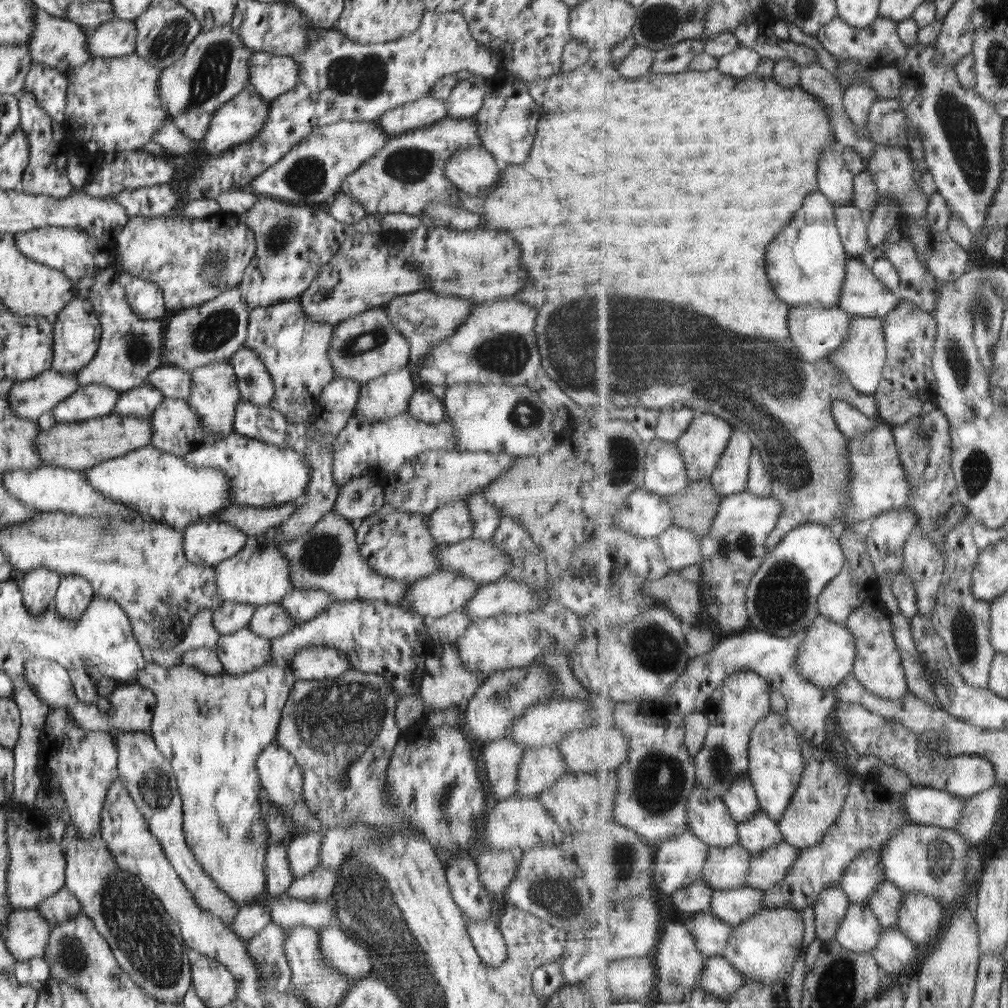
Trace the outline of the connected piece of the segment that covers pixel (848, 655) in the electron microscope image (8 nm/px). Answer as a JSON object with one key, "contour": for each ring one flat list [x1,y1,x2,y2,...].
{"contour":[[823,614,807,630,801,652,801,671,816,684,838,688,850,675,855,674,859,662,859,642,856,633,845,623,839,623]]}

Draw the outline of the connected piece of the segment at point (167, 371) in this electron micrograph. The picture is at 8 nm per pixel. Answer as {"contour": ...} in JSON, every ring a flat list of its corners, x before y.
{"contour":[[162,366,150,373,146,383,159,388,164,398,186,401,191,395,192,377,188,371]]}

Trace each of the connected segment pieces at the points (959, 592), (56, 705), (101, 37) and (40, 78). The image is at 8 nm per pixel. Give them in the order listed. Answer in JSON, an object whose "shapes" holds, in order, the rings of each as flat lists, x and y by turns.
{"shapes":[[[971,513,948,535,946,577,932,619,938,632,947,640,952,662,964,678,978,688,991,688,992,669,1000,652,993,641,993,604,975,593,975,572,983,553,973,536,977,522,977,517]],[[27,660,25,680,35,695,51,709,67,708,75,685,64,665,49,660]],[[114,18,85,33,93,58,121,57,134,53,137,47,136,26,131,20]],[[31,63,24,90,34,93,38,104,54,123,62,124,68,96,68,78,47,64]]]}

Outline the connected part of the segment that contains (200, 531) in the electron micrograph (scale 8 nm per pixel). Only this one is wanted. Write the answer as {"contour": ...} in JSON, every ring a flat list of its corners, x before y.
{"contour":[[210,516,190,523,182,533,186,558,207,567,238,554,246,544,246,535,239,528]]}

